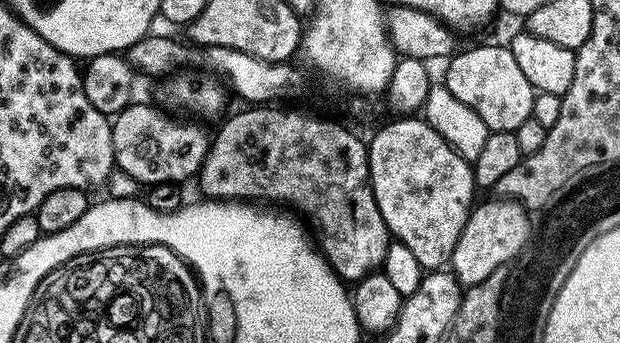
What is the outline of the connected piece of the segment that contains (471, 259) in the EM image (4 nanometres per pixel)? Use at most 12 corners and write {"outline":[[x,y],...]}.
{"outline":[[494,199],[472,207],[451,255],[464,286],[527,244],[528,209]]}

